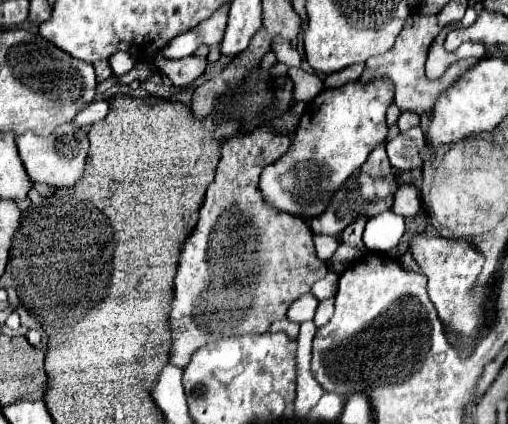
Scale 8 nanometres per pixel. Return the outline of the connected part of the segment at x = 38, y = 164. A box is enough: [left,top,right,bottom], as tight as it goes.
[16,123,88,187]

